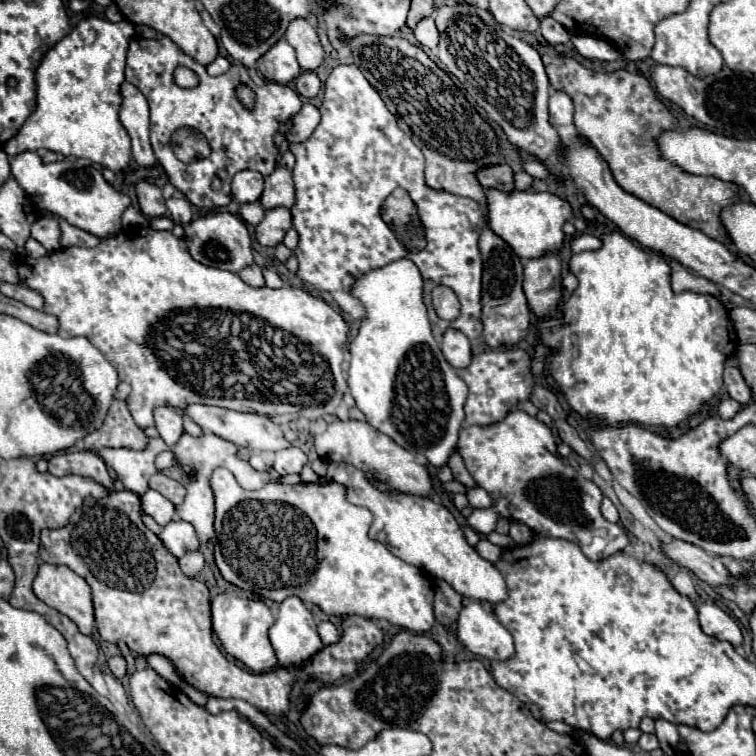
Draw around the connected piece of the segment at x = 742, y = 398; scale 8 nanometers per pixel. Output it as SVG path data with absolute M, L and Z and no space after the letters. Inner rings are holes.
M725 364L725 386L727 386L727 392L729 392L729 396L733 398L733 400L737 400L741 406L745 406L745 404L749 404L751 400L753 400L753 392L751 392L751 388L747 386L747 382L745 382L745 378L743 378L743 374L739 372L739 368L737 366L733 366L733 364Z

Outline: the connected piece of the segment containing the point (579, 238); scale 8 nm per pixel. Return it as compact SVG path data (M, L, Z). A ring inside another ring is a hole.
M585 232L575 234L575 236L571 238L571 244L569 244L571 254L579 254L579 252L583 252L583 250L597 250L599 246L601 246L601 240L595 238L595 236L591 236L591 234L585 234Z

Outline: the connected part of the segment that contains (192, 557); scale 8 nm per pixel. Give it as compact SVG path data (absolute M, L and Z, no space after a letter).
M187 552L183 558L179 558L179 566L185 576L195 578L203 570L203 554L201 552Z

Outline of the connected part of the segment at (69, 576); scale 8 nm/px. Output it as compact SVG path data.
M41 564L33 582L33 592L47 606L69 616L83 634L91 634L95 624L91 588L71 568Z

